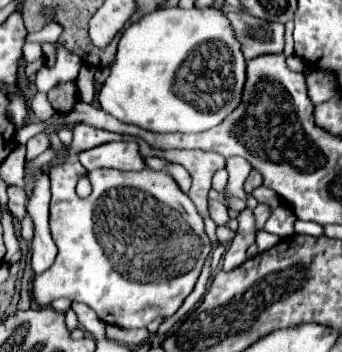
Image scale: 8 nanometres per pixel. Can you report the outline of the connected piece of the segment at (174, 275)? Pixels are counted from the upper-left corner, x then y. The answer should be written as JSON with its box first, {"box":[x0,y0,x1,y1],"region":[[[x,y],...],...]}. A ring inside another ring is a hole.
{"box":[33,161,211,329],"region":[[[69,161],[69,163],[63,163],[63,165],[53,165],[49,177],[51,177],[51,193],[53,193],[49,225],[51,225],[51,237],[53,237],[59,253],[57,253],[57,259],[55,259],[53,267],[47,269],[47,273],[35,275],[35,283],[33,283],[35,303],[49,305],[55,297],[67,297],[71,301],[87,303],[89,307],[93,307],[97,311],[101,321],[105,321],[109,325],[123,327],[123,329],[139,329],[139,327],[147,327],[155,317],[171,317],[183,305],[185,297],[193,291],[193,287],[195,287],[195,283],[199,279],[201,267],[205,263],[205,257],[211,251],[211,241],[209,241],[209,237],[205,233],[205,217],[197,211],[197,207],[189,199],[189,195],[179,189],[179,185],[175,183],[175,179],[169,173],[165,173],[165,171],[151,171],[151,169],[133,171],[133,173],[125,173],[125,171],[117,171],[117,169],[95,169],[95,171],[89,171],[89,181],[91,181],[93,191],[85,199],[75,193],[77,181],[83,177],[83,165],[79,161]]]}

